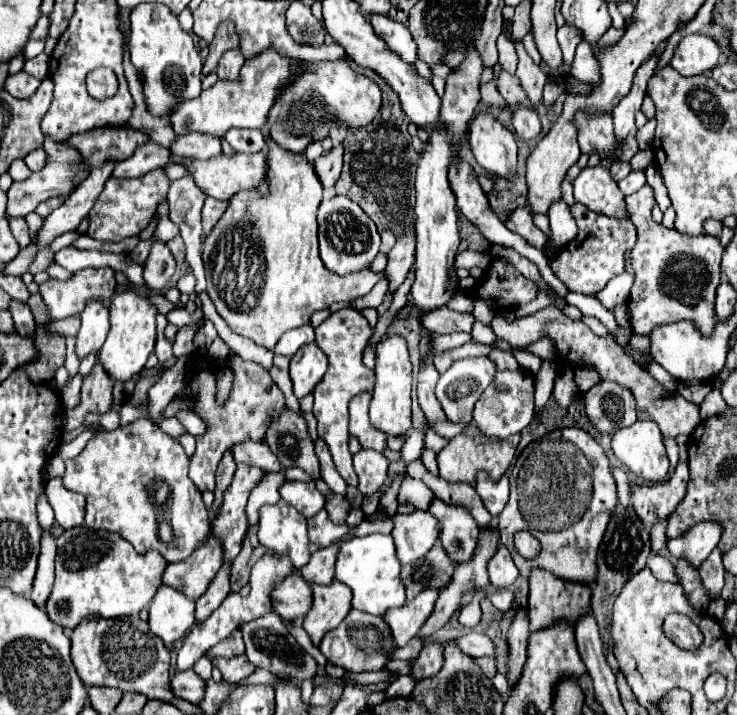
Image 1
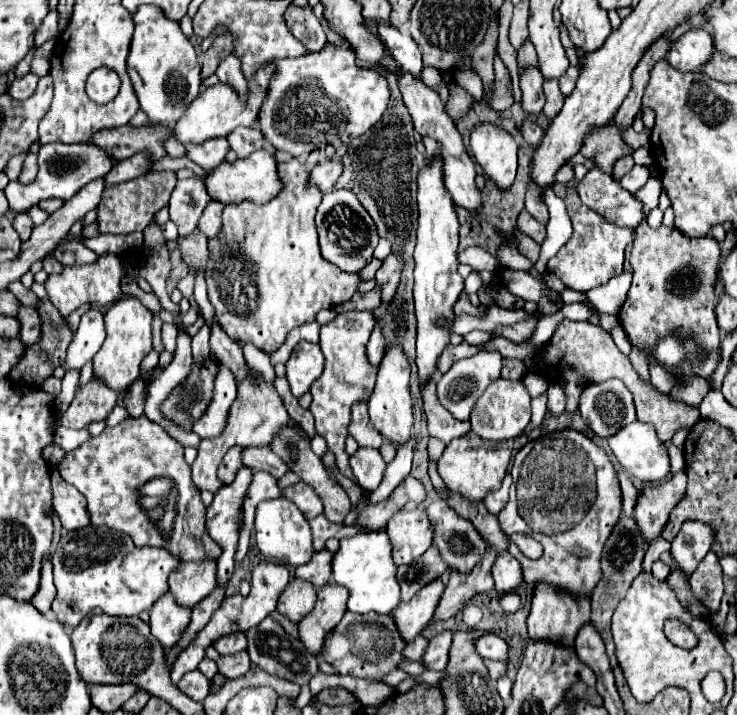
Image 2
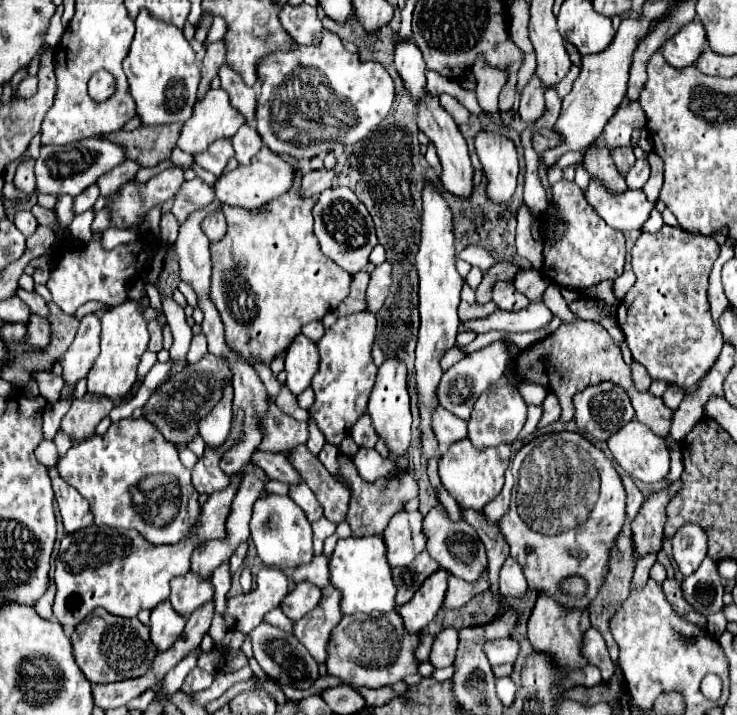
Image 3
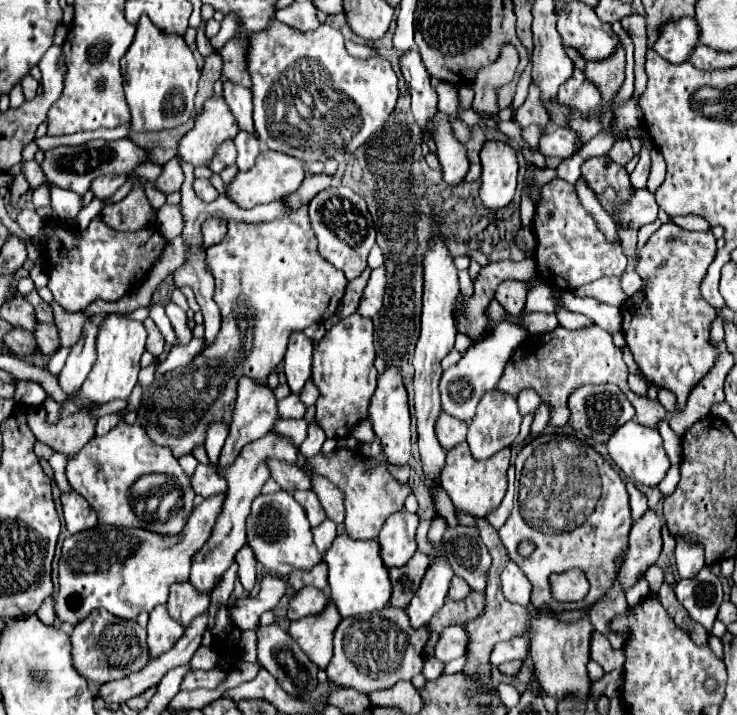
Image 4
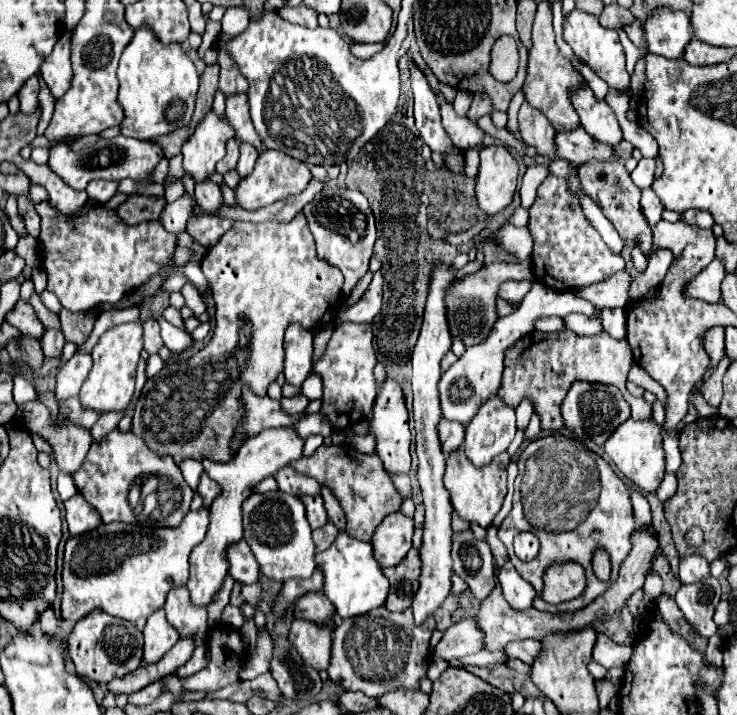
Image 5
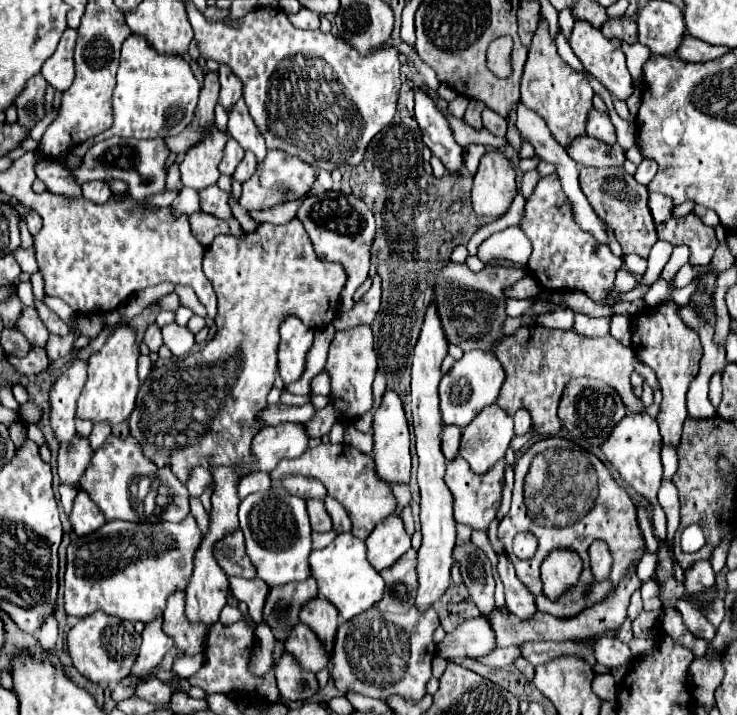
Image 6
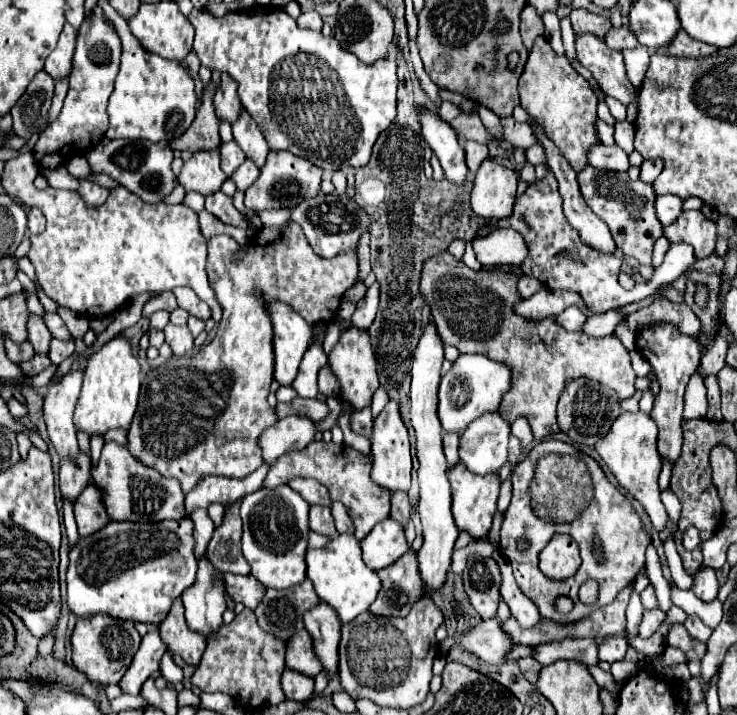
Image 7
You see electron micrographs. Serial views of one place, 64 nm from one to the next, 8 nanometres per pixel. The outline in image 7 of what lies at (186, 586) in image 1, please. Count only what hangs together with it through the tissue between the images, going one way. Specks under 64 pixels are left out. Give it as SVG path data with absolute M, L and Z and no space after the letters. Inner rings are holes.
M180 600L174 602L168 618L158 626L158 630L168 652L182 656L182 660L190 666L200 664L200 658L206 650L206 638L202 638L202 634L196 634L186 626L184 606Z

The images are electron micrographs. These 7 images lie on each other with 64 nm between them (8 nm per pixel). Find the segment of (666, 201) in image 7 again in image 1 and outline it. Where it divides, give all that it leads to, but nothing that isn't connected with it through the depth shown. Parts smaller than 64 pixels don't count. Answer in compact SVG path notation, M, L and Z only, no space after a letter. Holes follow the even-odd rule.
M602 164L584 168L582 174L578 174L574 180L574 198L598 214L630 220L624 196L620 194L620 188L612 180L608 168Z

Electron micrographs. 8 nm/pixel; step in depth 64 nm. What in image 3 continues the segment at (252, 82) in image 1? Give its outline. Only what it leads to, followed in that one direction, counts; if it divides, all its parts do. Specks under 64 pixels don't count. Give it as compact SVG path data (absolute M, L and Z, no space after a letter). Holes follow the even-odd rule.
M222 88L208 90L204 100L194 104L194 114L180 132L178 148L190 156L202 154L212 142L232 138L242 124L244 118L232 108L228 94Z

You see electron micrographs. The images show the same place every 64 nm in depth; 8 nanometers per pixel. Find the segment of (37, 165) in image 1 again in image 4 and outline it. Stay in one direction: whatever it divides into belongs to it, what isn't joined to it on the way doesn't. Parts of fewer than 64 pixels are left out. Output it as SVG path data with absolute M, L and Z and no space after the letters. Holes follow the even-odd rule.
M18 174L18 176L14 178L12 188L10 188L10 204L16 206L16 204L18 204L18 198L20 198L24 192L28 192L28 190L30 190L30 186L28 186L26 178L24 178L22 174Z

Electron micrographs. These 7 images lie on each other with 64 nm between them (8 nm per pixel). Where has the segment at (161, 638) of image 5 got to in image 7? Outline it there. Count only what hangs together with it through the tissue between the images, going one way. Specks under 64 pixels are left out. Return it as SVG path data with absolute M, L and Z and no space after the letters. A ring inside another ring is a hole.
M150 630L140 644L140 650L136 652L132 664L128 666L124 678L118 682L118 686L122 688L124 694L132 694L138 696L142 690L142 684L152 676L152 672L158 670L160 658L166 652L164 642L160 640L158 630Z

